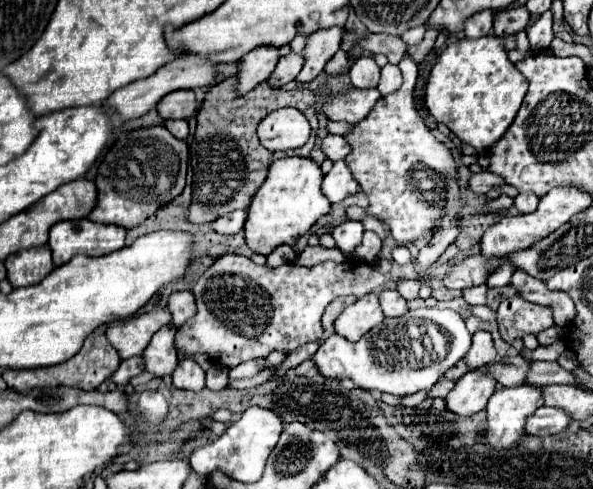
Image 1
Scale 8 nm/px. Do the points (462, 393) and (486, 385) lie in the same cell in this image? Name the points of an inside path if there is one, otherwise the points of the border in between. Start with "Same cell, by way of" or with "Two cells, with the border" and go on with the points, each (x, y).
Same cell, by way of (466, 393)

